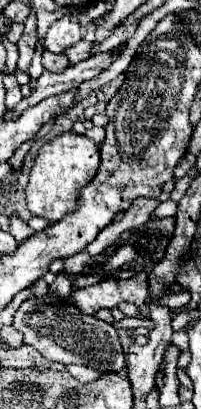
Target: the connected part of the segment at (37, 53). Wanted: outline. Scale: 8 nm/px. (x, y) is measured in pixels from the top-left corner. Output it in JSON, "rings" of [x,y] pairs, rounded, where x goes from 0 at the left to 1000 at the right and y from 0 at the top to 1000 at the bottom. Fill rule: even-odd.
{"rings":[[[189,100],[179,108],[179,120],[169,125],[169,134],[159,142],[154,161],[139,171],[149,193],[184,196],[199,183],[224,174],[219,164],[209,161],[209,130],[219,125],[219,117],[209,108]]]}

